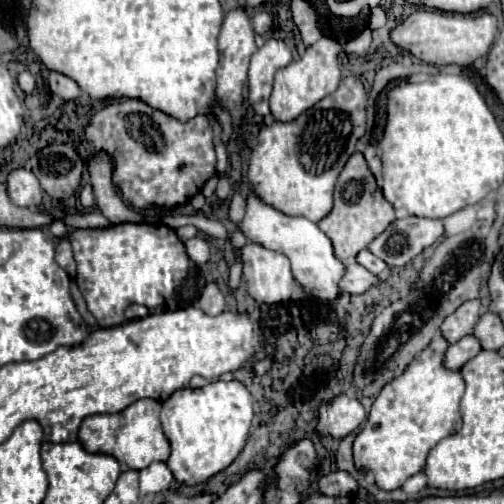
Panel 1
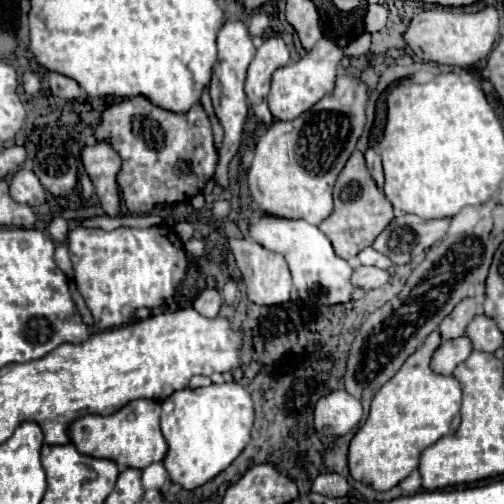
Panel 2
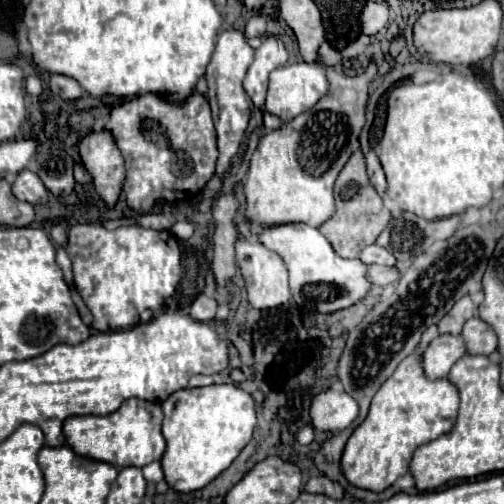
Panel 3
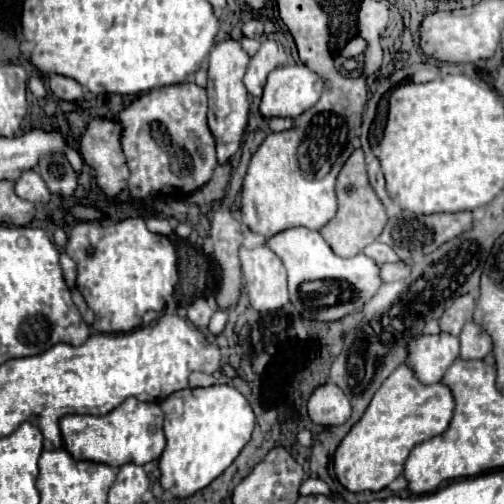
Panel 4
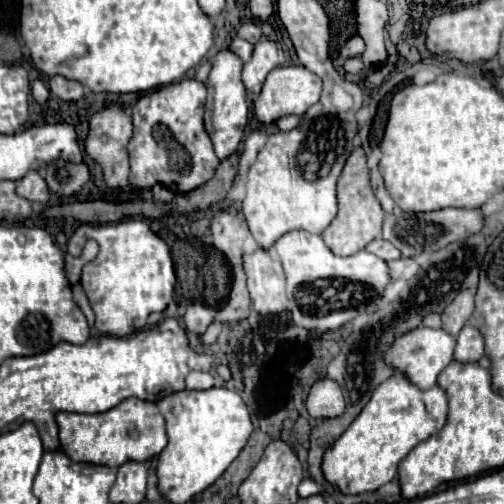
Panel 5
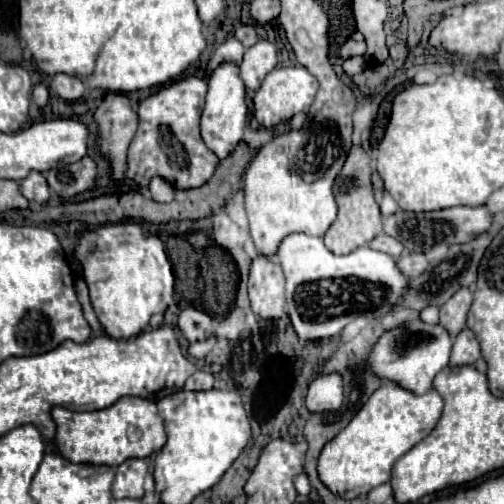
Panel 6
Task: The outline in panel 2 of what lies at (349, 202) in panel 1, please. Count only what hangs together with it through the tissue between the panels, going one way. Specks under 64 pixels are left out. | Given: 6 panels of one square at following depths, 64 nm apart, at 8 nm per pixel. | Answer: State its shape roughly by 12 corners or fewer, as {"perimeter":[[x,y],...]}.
{"perimeter":[[354,152],[320,224],[348,260],[394,218],[392,204]]}

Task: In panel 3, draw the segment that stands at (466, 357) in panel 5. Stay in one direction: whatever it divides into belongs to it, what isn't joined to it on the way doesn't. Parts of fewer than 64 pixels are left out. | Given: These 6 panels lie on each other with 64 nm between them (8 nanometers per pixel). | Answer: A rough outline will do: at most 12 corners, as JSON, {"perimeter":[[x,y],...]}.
{"perimeter":[[472,318],[462,330],[468,354],[492,354],[498,336],[490,324]]}

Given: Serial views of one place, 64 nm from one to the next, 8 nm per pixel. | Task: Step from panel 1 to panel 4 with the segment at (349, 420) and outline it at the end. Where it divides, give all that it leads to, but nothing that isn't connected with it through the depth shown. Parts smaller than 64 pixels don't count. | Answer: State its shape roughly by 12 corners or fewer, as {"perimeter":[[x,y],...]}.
{"perimeter":[[332,382],[316,388],[308,416],[316,426],[342,426],[352,416]]}

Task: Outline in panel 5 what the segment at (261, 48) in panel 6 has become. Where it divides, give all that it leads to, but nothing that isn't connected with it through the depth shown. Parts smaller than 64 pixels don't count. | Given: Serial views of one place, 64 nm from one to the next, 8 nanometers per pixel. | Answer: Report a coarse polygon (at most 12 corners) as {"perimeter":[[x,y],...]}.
{"perimeter":[[260,40],[244,64],[246,90],[258,94],[268,72],[280,66],[278,46]]}

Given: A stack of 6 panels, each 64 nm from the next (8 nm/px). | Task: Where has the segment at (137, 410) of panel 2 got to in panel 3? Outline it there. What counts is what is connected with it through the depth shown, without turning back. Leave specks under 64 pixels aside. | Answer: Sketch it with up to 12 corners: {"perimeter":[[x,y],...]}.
{"perimeter":[[126,400],[108,416],[64,422],[78,456],[116,468],[160,460],[158,402]]}

